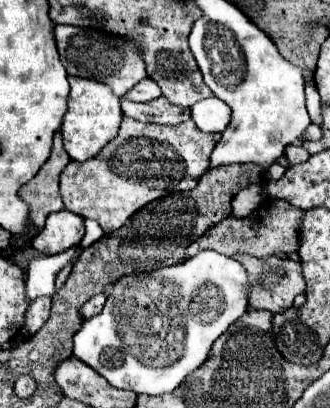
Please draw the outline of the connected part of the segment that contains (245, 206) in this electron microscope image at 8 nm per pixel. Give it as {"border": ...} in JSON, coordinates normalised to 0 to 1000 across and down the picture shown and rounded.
{"border":[[[764,451],[745,466],[721,471],[721,480],[703,490],[703,527],[718,534],[739,534],[764,525],[770,510],[788,505],[800,485],[800,461],[788,451]]]}

